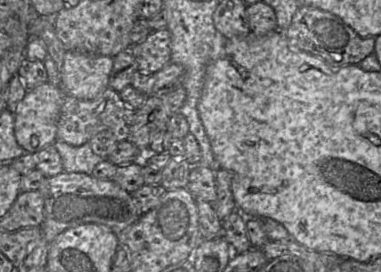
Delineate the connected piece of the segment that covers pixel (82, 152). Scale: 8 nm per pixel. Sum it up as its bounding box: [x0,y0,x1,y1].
[54,140,105,175]

